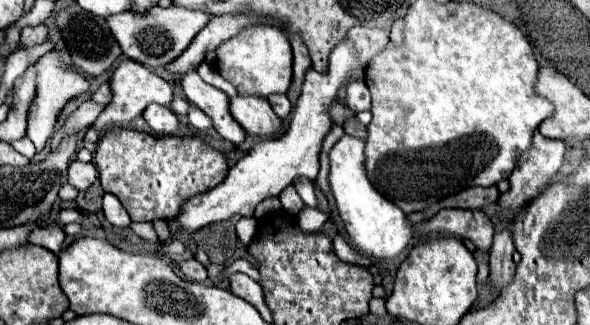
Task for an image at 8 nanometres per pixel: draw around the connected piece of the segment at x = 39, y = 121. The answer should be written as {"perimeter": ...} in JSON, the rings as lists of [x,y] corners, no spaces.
{"perimeter":[[[46,52],[34,64],[34,68],[36,68],[36,94],[34,94],[34,100],[30,104],[30,112],[28,112],[28,130],[26,130],[26,136],[34,142],[36,152],[42,152],[46,140],[54,132],[54,122],[56,122],[60,110],[64,108],[64,104],[70,98],[76,98],[78,94],[86,92],[88,90],[88,82],[72,66],[66,66],[62,62],[62,58],[60,58],[58,52]]]}

